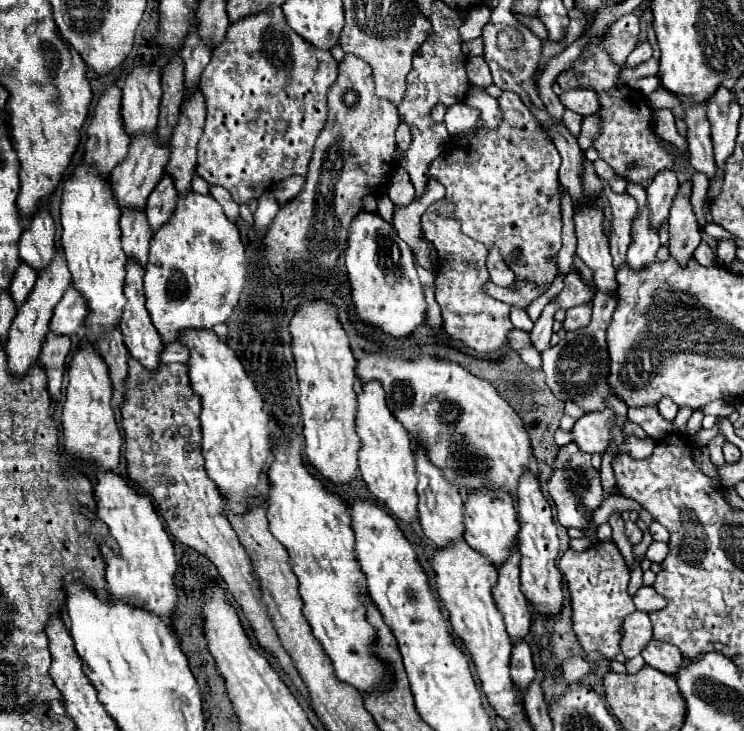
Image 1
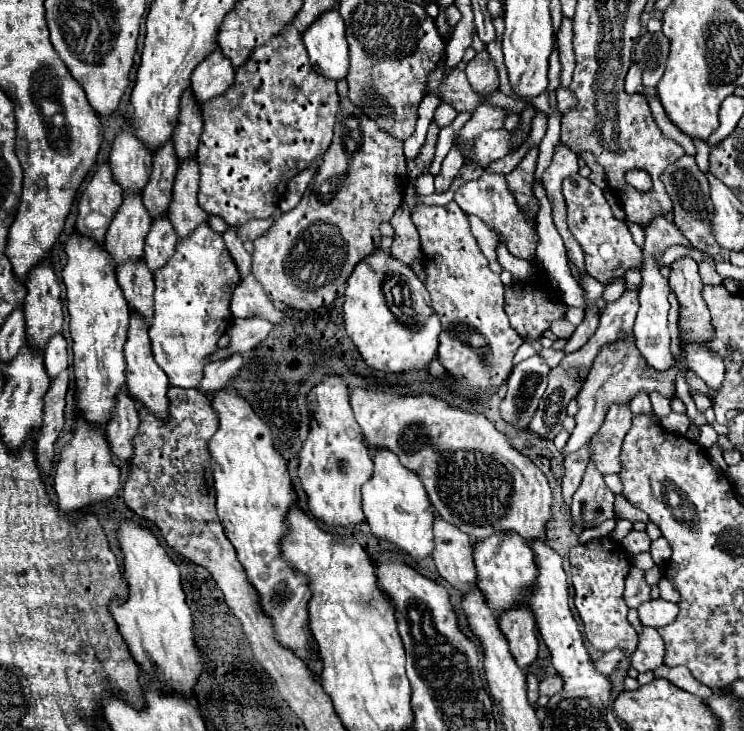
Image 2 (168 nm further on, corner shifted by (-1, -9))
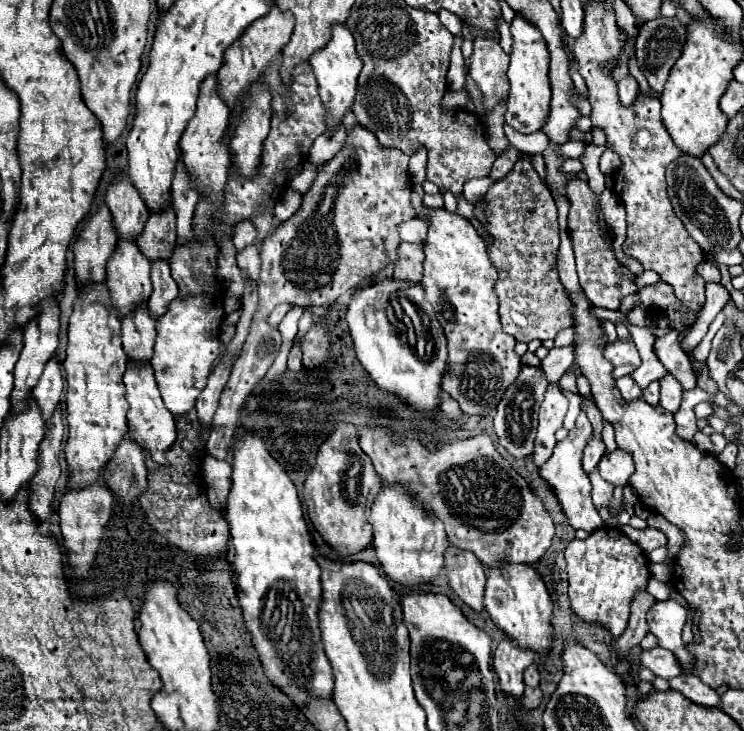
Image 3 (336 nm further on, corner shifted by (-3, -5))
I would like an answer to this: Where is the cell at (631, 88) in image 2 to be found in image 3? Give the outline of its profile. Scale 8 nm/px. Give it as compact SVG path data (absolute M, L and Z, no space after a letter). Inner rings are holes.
M628 74L620 84L618 84L618 98L620 98L620 104L622 106L630 106L634 102L638 94L638 82L632 74Z

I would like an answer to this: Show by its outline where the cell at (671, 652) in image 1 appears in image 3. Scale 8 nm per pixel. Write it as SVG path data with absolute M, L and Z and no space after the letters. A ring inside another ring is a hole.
M680 674L678 678L670 680L670 688L678 690L680 694L684 694L688 700L692 700L698 706L706 706L706 708L714 708L718 706L720 696L716 694L714 688L706 686L704 682L700 682L698 676L686 676Z

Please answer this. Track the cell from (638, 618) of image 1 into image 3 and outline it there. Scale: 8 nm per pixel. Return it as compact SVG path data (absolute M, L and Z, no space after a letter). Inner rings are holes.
M652 648L652 650L646 650L642 654L642 666L650 668L656 676L668 680L668 678L674 678L674 676L680 676L680 664L676 660L676 656L664 648Z

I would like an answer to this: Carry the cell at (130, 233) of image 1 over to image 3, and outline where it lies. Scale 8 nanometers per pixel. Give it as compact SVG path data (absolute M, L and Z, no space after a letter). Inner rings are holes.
M140 306L122 322L122 346L130 362L148 362L156 340L156 324L148 314L148 306Z

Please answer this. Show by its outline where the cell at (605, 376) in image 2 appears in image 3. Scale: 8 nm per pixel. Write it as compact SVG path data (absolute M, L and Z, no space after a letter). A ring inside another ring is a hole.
M580 412L578 420L576 420L576 426L574 430L570 430L570 434L556 444L554 448L554 454L548 458L548 462L540 468L540 476L542 480L550 486L550 490L554 492L554 496L558 498L558 504L562 506L562 512L568 520L568 524L574 528L574 530L586 530L586 532L594 532L598 528L602 528L602 518L596 510L596 506L592 504L592 498L590 498L590 490L592 490L592 484L588 480L588 474L584 472L582 464L580 464L580 458L582 458L582 450L586 446L586 440L590 438L592 434L592 426L586 418L584 412Z

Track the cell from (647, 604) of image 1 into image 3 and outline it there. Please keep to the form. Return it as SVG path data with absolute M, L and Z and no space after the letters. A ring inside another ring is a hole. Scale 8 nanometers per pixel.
M676 600L656 602L648 610L648 626L650 632L660 640L660 646L670 650L680 660L684 670L692 670L694 662L688 656L688 650L680 638L686 620L688 620L688 610Z

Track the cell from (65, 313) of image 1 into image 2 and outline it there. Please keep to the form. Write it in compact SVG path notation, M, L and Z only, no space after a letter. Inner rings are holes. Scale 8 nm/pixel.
M62 332L54 334L46 348L44 348L44 366L50 378L56 378L66 366L68 366L68 350L66 350L66 338Z

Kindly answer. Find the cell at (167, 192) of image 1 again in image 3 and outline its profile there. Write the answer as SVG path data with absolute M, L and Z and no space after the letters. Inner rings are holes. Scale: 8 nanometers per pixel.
M166 260L152 262L152 286L154 290L148 300L148 312L152 314L152 320L156 320L168 310L168 302L178 294L178 286L170 276L170 264Z

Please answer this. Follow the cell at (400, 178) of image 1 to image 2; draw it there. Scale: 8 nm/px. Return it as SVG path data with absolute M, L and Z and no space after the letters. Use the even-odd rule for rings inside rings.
M406 202L396 210L390 224L394 228L394 242L390 248L392 256L406 264L412 264L420 256L420 238L418 238L418 230L416 230L414 222L410 218Z

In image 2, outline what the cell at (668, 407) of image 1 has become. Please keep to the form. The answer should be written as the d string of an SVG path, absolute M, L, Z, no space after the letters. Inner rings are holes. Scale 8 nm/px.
M650 394L650 400L652 400L652 408L654 408L654 414L658 418L666 418L670 414L670 400L660 396L660 394Z

